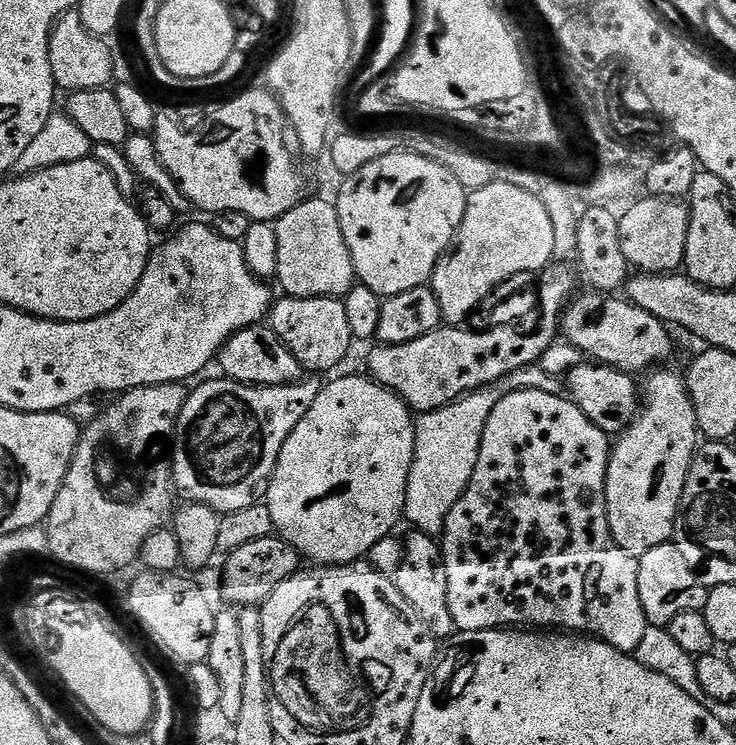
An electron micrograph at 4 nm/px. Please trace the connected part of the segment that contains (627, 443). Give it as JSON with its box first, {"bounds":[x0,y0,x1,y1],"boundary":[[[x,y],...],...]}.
{"bounds":[608,370,698,558],"boundary":[[[664,370],[653,371],[642,384],[640,415],[620,433],[608,458],[608,525],[614,542],[637,558],[673,539],[682,490],[698,447],[696,411],[685,377],[660,371]]]}

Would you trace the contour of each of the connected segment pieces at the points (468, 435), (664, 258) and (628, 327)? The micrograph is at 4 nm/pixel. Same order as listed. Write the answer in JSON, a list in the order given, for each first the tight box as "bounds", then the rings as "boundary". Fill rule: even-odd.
[{"bounds":[404,365,567,538],"boundary":[[[541,365],[524,367],[508,375],[499,385],[488,385],[478,392],[461,396],[452,404],[440,407],[436,411],[417,415],[414,461],[411,463],[404,507],[404,520],[410,522],[415,531],[424,532],[433,538],[443,533],[450,510],[465,492],[470,478],[473,477],[486,421],[503,393],[522,389],[541,389],[543,393],[555,396],[567,395],[567,381],[552,376],[543,368]]]},{"bounds":[619,195,690,274],"boundary":[[[645,195],[645,200],[632,204],[619,217],[622,254],[637,273],[676,274],[683,269],[686,234],[690,230],[689,205],[680,198]]]},{"bounds":[563,290,672,373],"boundary":[[[591,290],[582,292],[563,313],[563,339],[565,336],[578,351],[585,352],[588,355],[585,357],[623,372],[647,373],[653,366],[663,365],[660,363],[672,352],[672,340],[668,337],[669,329],[658,318],[654,318],[654,314],[646,314],[646,310],[616,294]]]}]

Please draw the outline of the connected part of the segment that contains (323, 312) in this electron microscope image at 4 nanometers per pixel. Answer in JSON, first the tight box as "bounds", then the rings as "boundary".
{"bounds":[270,295,354,374],"boundary":[[[285,295],[283,299],[277,299],[270,309],[270,327],[280,343],[287,346],[294,358],[298,358],[301,369],[308,371],[309,368],[312,371],[309,373],[320,374],[316,372],[328,372],[338,367],[354,347],[343,299],[334,296],[302,298],[290,295]]]}

